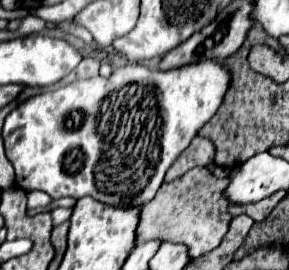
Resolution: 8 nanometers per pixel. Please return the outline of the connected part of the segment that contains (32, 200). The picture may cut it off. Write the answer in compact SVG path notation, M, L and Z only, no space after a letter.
M31 190L27 192L27 206L37 208L37 206L49 206L53 202L53 198L41 190Z

